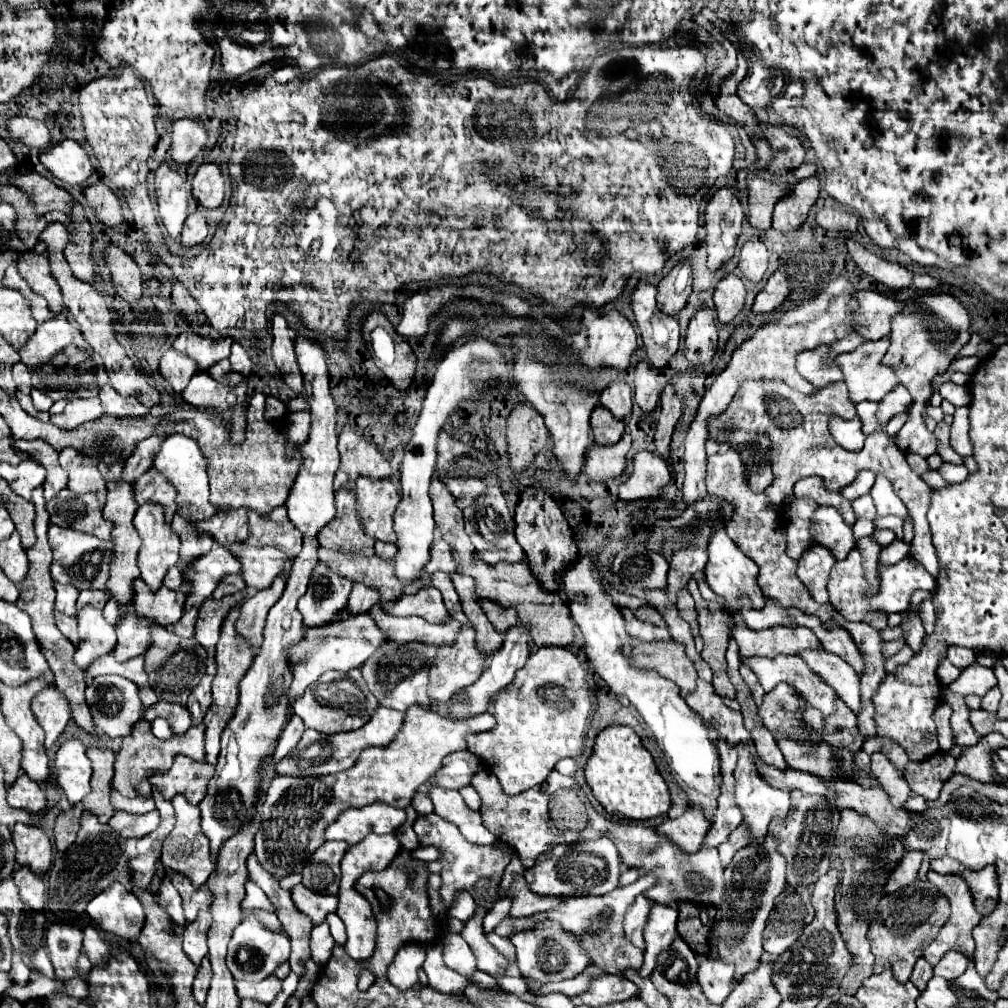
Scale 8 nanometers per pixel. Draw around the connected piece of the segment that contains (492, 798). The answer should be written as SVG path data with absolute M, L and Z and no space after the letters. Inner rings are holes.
M480 769L478 773L474 773L470 785L482 795L484 827L490 833L494 833L498 841L502 841L506 845L510 843L510 847L514 847L516 853L520 855L520 861L526 869L530 869L540 855L550 851L550 847L548 847L548 831L552 831L552 825L550 825L552 797L550 795L560 787L560 773L556 769L554 769L554 773L550 773L546 783L536 785L534 789L528 789L526 793L520 793L514 797L502 793L498 779L488 769ZM548 801L550 801L550 805L548 805ZM548 809L550 809L550 813L548 813Z

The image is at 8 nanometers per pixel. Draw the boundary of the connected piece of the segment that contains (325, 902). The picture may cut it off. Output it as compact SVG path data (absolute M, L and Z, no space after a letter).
M296 885L292 889L292 899L302 913L306 913L314 923L322 923L328 913L336 911L338 897L336 895L318 895L304 885Z

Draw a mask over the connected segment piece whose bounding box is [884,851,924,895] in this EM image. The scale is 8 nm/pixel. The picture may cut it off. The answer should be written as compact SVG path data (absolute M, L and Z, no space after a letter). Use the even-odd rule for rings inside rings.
M908 851L896 865L896 869L890 873L886 885L884 885L884 893L890 895L890 893L896 893L898 889L914 883L918 879L918 869L920 869L920 863L922 863L922 855L924 853L918 853L918 851Z

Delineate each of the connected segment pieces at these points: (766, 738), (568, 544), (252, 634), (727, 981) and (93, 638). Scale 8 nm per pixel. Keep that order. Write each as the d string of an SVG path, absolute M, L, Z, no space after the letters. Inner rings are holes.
M734 639L730 641L730 647L728 647L728 653L726 653L726 659L728 659L728 677L732 681L732 685L738 689L738 695L736 699L740 701L742 705L742 715L744 715L744 723L746 723L746 729L750 731L752 739L754 739L754 745L756 745L756 751L758 751L758 757L766 763L766 765L772 765L780 771L786 771L790 769L774 735L762 725L762 719L758 717L758 707L750 695L750 689L748 685L742 681L740 673L738 673L738 665L740 665L740 657L738 657L738 647L734 645Z
M534 487L525 488L520 493L520 501L516 505L516 539L522 545L526 557L528 557L528 565L532 569L532 573L538 577L540 585L546 591L562 591L562 587L558 585L560 573L578 559L578 547L574 541L574 529L568 525L562 509L558 507L558 503L542 493ZM548 547L548 559L546 563L542 561L542 549Z
M284 575L276 577L276 581L268 589L256 591L256 595L246 599L240 607L240 617L236 621L236 631L242 637L248 639L248 645L254 651L254 655L258 653L258 649L262 645L262 629L264 629L266 613L270 611L274 601L278 601L278 597L282 595L282 589L284 589L282 577Z
M702 959L696 979L706 999L720 1005L730 995L730 989L734 989L734 965L718 959Z
M84 607L78 613L78 647L74 653L74 663L80 669L88 669L98 657L108 655L114 649L116 631L106 623L100 609Z

